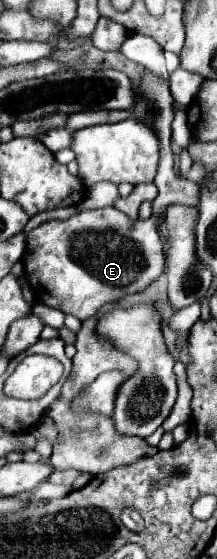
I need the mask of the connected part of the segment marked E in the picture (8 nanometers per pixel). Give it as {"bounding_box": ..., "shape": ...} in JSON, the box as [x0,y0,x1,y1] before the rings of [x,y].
{"bounding_box":[23,72,201,320],"shape":[[[145,72],[139,82],[133,116],[153,126],[161,138],[161,162],[155,178],[155,184],[161,186],[161,198],[155,198],[153,216],[149,220],[131,220],[117,208],[81,210],[67,220],[39,224],[27,234],[27,250],[23,254],[25,276],[35,292],[35,298],[43,304],[85,320],[91,318],[103,304],[119,300],[125,294],[141,292],[163,274],[165,252],[157,230],[161,212],[171,202],[189,202],[189,206],[197,206],[201,194],[199,186],[193,186],[173,174],[173,154],[169,148],[173,122],[171,104],[173,98],[169,86],[151,72]]]}

